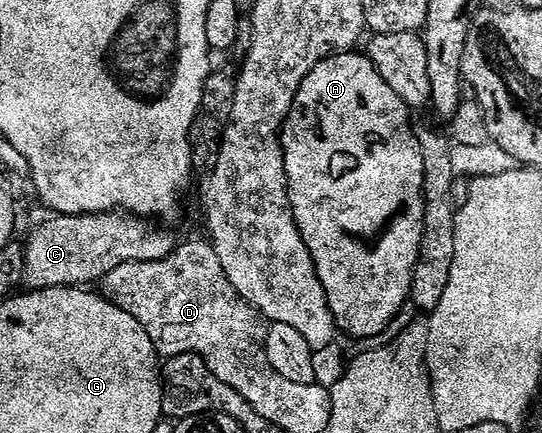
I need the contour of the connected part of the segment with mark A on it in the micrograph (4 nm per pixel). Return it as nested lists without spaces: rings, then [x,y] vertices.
[[[347,51],[334,53],[330,57],[320,59],[308,75],[300,83],[296,95],[292,99],[292,107],[282,120],[282,154],[284,155],[284,171],[286,172],[286,190],[292,207],[292,215],[300,235],[310,252],[316,275],[326,292],[326,302],[330,313],[334,316],[334,324],[339,330],[351,333],[351,338],[357,339],[376,335],[386,329],[386,325],[402,309],[410,295],[410,277],[417,259],[417,249],[420,247],[421,229],[424,223],[425,201],[422,198],[422,161],[421,147],[414,134],[415,126],[410,123],[411,110],[380,79],[380,71],[362,51]]]

